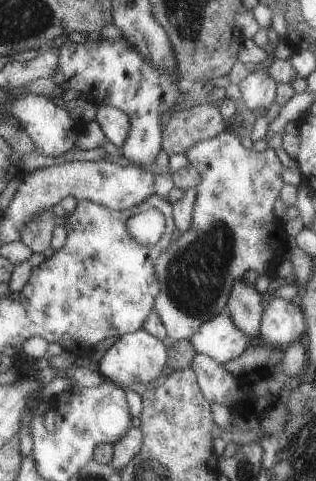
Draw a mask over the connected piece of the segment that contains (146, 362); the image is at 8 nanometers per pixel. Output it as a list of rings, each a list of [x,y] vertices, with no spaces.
[[[142,328],[136,332],[123,334],[118,340],[103,354],[95,367],[106,379],[112,380],[117,385],[127,389],[140,385],[146,385],[158,376],[162,376],[166,366],[169,366],[169,347],[157,336]]]

